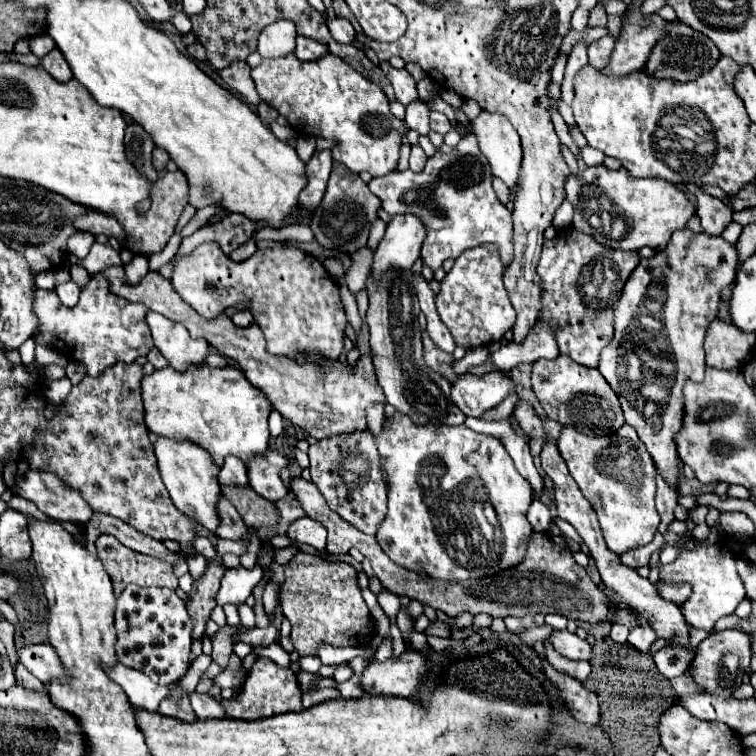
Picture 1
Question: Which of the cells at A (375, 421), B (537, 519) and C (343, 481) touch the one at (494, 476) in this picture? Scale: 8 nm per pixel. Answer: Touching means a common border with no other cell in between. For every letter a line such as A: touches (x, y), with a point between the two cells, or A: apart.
A: touches (383, 428)
B: touches (526, 515)
C: touches (385, 481)

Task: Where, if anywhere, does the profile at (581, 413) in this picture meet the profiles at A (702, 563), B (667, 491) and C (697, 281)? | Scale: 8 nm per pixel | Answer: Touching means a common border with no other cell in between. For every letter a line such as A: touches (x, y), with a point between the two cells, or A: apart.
A: apart
B: apart
C: touches (614, 392)

